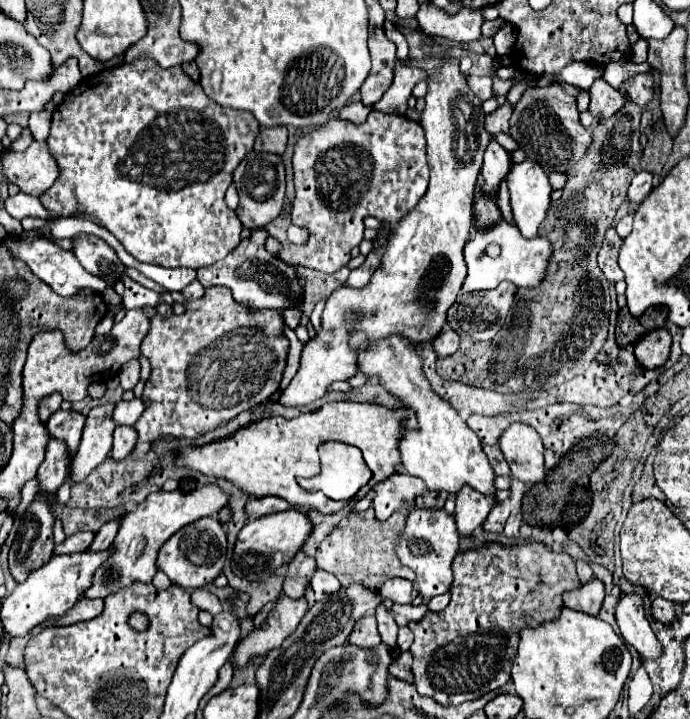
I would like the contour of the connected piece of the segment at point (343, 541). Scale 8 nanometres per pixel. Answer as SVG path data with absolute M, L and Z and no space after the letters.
M372 507L364 513L356 513L352 519L346 519L346 523L342 519L342 523L320 543L316 551L316 563L320 569L334 573L344 587L352 583L362 583L372 593L376 593L380 585L384 585L384 581L392 577L416 581L414 571L402 565L396 555L396 543L400 533L404 531L404 523L406 523L404 513L394 513L386 523L380 523L376 521Z

